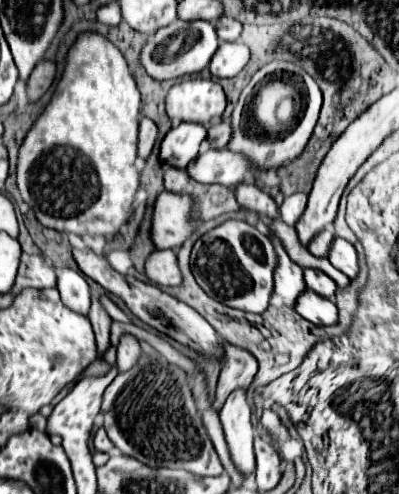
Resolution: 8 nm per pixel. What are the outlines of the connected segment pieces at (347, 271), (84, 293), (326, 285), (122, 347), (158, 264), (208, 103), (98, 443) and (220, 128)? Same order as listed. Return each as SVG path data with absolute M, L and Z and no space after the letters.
M334 237L334 243L330 245L330 257L328 261L340 269L344 275L348 275L350 279L358 275L358 257L356 257L356 249L342 237Z
M58 267L56 275L58 275L58 291L62 297L62 303L80 315L88 315L90 287L86 279L68 267Z
M304 269L304 281L306 281L306 287L332 299L334 293L336 293L336 283L322 271L318 269Z
M126 333L120 337L120 345L118 345L118 359L116 365L120 371L128 371L134 367L134 363L140 357L140 343L134 335Z
M170 249L152 251L150 257L146 259L144 269L146 269L146 277L158 285L180 285L182 283L182 273L178 269L176 253Z
M186 77L178 81L166 97L166 113L172 128L180 123L194 122L208 125L212 119L220 119L226 109L226 95L222 87L210 79Z
M102 427L94 435L94 447L96 447L96 451L108 451L112 447L112 441L108 439L108 435L106 435L106 431Z
M222 121L222 123L216 123L208 129L208 143L212 145L212 149L224 149L226 143L230 141L230 123Z

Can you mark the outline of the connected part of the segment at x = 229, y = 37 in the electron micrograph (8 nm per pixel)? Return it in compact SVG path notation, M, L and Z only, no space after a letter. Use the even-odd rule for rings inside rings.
M222 15L222 19L216 21L216 31L218 31L220 41L236 41L242 33L242 23Z

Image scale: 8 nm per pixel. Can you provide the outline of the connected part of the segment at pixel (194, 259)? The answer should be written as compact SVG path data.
M228 219L224 223L220 223L218 227L210 229L208 233L204 233L192 247L190 253L190 269L192 275L196 279L196 283L216 301L230 305L234 309L240 311L248 311L248 313L264 313L274 289L274 265L276 265L276 251L270 243L270 239L258 231L256 227L248 225L246 221L238 221L238 219Z

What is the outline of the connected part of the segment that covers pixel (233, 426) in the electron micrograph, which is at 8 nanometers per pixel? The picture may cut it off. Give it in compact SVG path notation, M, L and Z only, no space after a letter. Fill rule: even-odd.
M244 389L232 391L232 395L226 399L226 403L222 405L222 411L220 411L220 421L222 421L224 433L226 433L232 461L246 477L252 477L254 469L256 469L254 449L252 449L254 429L250 423L250 413L252 411L246 401Z

